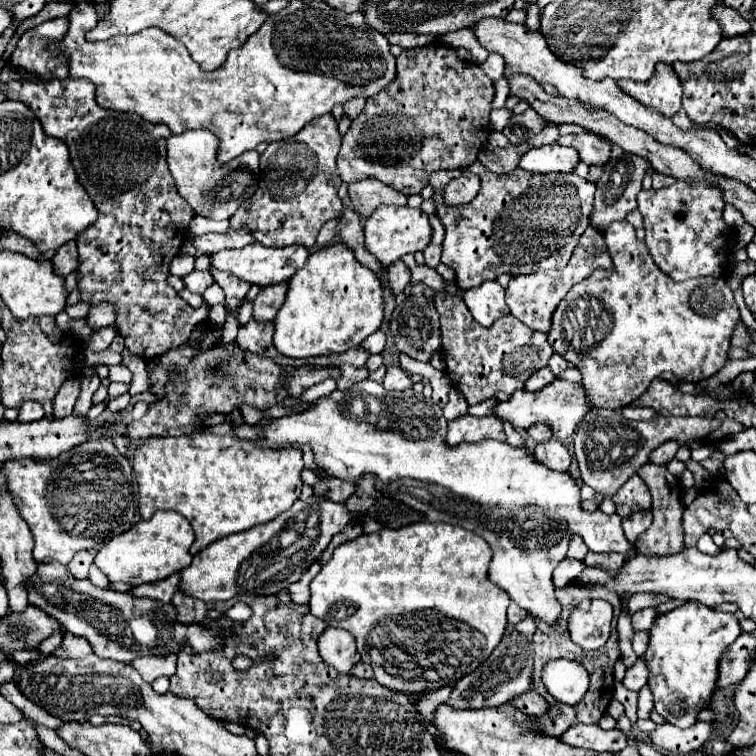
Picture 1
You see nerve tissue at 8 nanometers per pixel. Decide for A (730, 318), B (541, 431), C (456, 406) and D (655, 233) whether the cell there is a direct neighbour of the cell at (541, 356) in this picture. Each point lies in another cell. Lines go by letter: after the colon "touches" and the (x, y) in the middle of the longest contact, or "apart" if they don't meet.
A: touches (549, 343)
B: apart
C: touches (462, 395)
D: apart

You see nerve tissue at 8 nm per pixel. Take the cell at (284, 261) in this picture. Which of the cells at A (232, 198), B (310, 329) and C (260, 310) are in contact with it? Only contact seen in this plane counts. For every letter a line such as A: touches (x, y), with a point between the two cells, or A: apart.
A: apart
B: touches (302, 266)
C: touches (275, 283)

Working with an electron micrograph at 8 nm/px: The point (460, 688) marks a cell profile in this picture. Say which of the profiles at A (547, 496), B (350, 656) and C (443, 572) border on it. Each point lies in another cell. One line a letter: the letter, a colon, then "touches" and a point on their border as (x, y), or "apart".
A: touches (533, 618)
B: apart
C: touches (485, 659)

